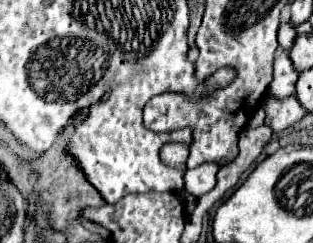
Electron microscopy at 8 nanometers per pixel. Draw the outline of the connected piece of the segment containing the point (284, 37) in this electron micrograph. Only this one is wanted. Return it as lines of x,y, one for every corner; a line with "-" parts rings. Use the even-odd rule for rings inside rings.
284,20
284,22
280,24
280,32
278,32
278,42
280,42
280,46
288,50
288,48
292,46
294,38
296,38
296,28
294,28
294,24
290,24
290,20

